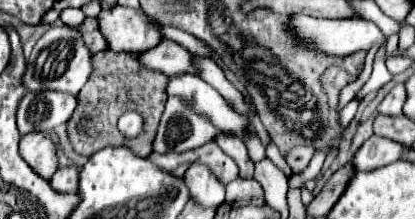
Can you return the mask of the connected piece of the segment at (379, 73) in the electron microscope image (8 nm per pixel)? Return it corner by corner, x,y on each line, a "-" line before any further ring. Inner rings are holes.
378,49
376,57
374,57
374,71
368,79
368,83
358,91
358,97
364,97
370,91
378,91
380,87
384,87
388,81
392,79
392,75
388,73
386,65
384,65
384,49

